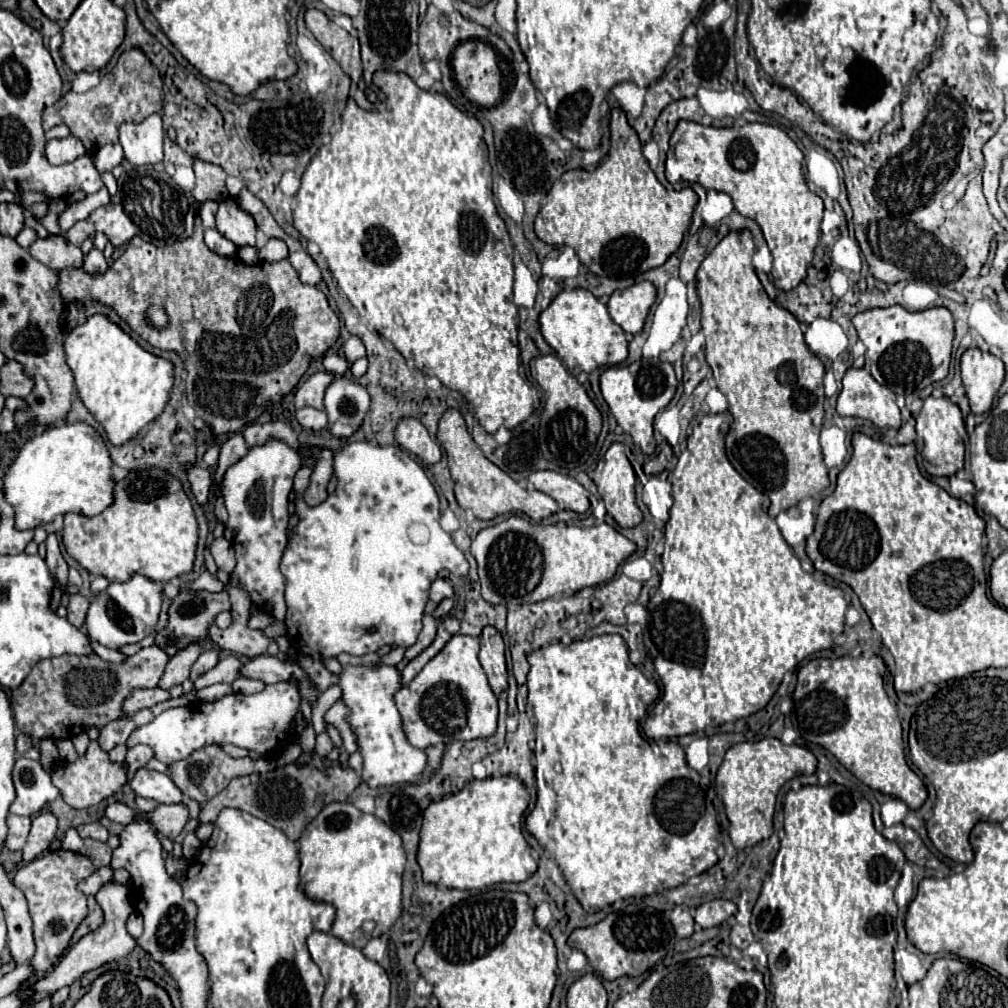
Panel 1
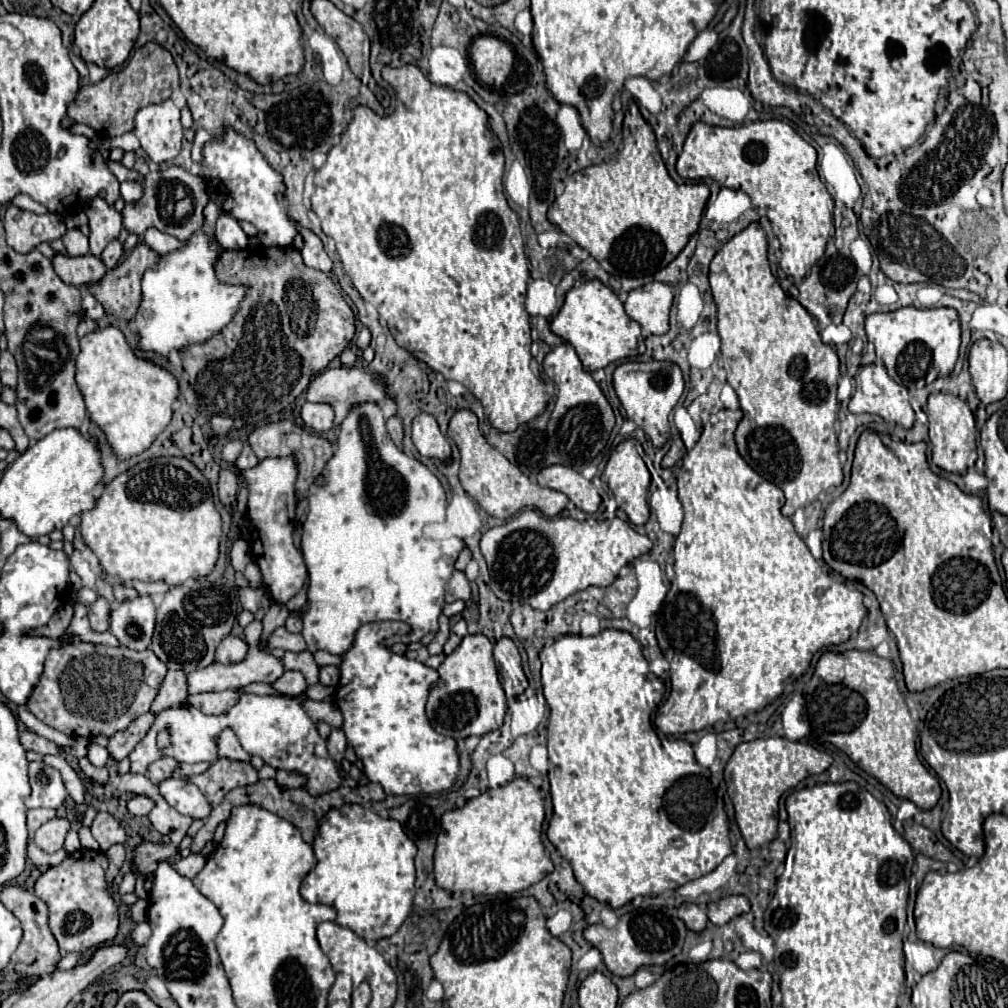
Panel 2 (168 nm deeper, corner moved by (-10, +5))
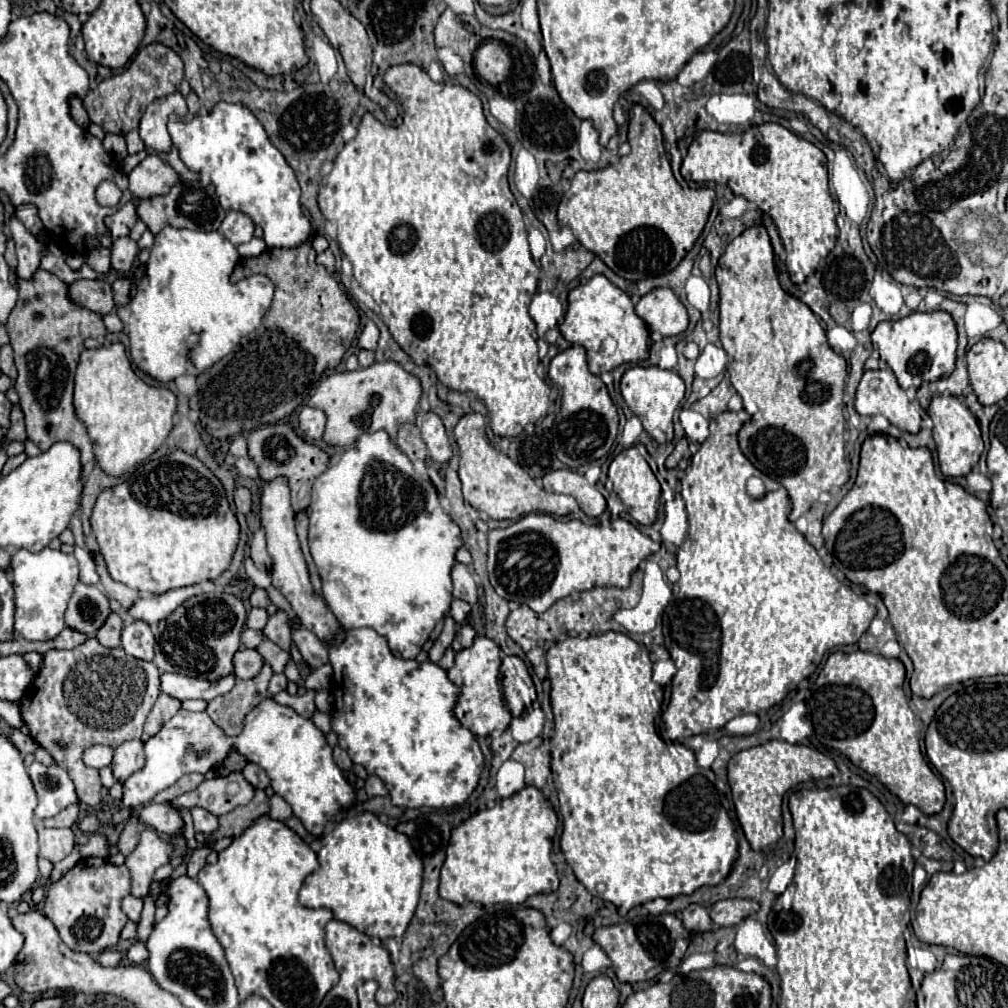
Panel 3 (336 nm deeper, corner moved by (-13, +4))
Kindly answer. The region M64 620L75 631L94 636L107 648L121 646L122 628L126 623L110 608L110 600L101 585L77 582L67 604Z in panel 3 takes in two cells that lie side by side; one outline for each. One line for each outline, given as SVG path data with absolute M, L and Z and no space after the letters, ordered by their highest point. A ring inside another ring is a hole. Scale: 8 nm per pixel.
M77 582L68 601L64 620L66 626L72 627L75 631L95 636L110 611L112 611L110 600L104 594L101 585L86 585L86 583Z
M110 611L105 622L96 631L94 638L107 648L121 646L122 628L126 622L115 611Z

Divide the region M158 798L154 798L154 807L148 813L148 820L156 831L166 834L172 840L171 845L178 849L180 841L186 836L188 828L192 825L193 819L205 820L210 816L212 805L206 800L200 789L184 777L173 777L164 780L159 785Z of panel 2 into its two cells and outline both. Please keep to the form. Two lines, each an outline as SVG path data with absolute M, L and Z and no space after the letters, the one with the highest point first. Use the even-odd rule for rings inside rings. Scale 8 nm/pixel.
M173 777L159 785L159 794L180 814L192 819L205 820L210 816L212 805L200 789L184 777Z
M163 796L154 798L154 807L148 813L148 820L156 831L166 834L172 840L171 845L178 849L180 841L186 836L193 819L178 813Z

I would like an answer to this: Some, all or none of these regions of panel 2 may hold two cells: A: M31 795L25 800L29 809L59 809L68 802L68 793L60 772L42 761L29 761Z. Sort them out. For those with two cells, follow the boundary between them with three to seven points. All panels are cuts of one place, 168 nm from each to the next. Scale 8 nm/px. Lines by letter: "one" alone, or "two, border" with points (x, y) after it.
A: one

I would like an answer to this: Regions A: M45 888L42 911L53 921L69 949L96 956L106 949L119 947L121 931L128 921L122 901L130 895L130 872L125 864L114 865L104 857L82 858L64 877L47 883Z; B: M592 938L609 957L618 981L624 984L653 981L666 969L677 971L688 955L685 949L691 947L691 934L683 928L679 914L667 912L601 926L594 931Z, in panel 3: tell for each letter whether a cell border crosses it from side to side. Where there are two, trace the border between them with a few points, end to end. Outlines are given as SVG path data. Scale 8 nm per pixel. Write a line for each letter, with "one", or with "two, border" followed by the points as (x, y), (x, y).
A: one
B: one

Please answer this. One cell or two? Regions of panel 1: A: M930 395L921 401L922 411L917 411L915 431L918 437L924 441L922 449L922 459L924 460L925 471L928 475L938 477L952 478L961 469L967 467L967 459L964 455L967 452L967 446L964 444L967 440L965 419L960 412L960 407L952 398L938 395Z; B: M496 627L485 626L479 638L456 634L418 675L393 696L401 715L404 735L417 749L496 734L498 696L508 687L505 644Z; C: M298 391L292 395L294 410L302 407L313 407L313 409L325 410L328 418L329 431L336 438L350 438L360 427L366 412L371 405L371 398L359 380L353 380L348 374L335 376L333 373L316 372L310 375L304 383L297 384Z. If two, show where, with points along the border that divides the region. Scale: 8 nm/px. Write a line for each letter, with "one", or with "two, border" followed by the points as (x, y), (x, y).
A: one
B: two, border (479, 638), (478, 659), (488, 685), (497, 696)
C: two, border (335, 376), (327, 385), (323, 394), (322, 403), (324, 409)

